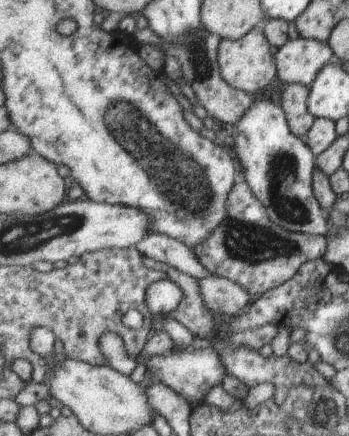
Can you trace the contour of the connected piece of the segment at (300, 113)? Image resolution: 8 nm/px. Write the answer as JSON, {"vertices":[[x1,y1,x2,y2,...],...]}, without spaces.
{"vertices":[[299,83,283,85,279,96,279,104,282,107,289,129,299,138,303,139,307,129,314,122,314,115,307,112,305,98,308,97,307,88]]}

